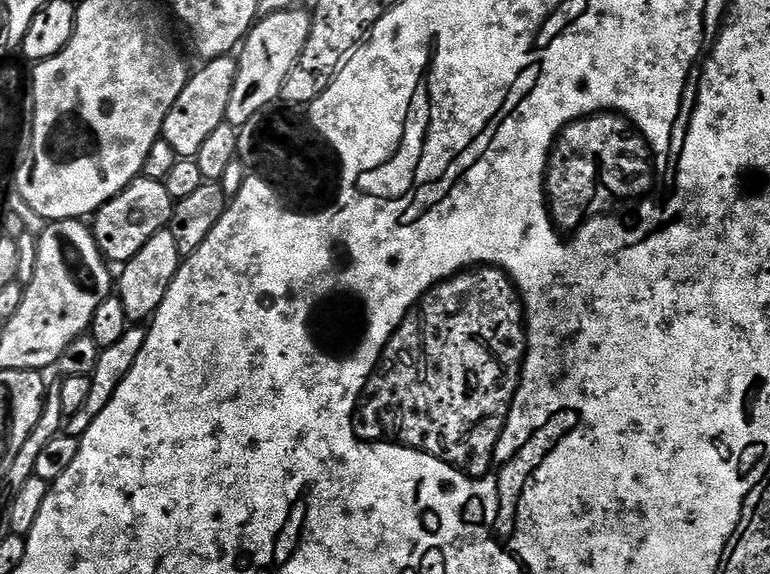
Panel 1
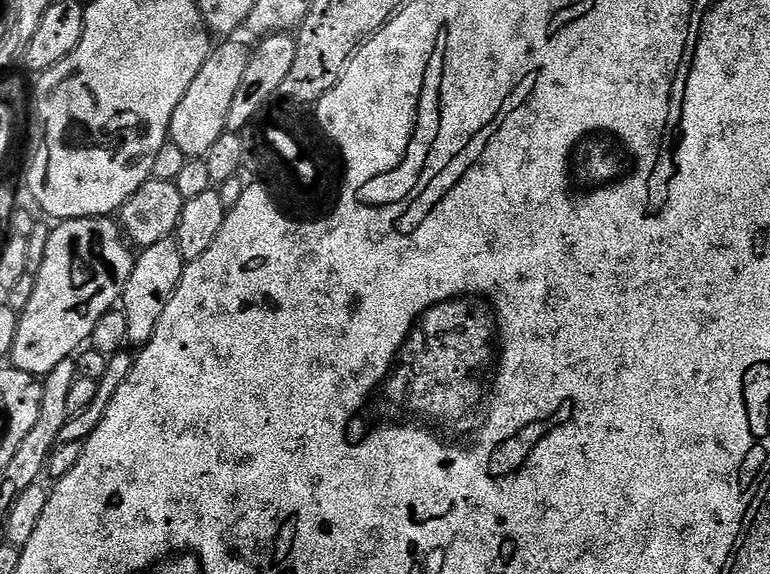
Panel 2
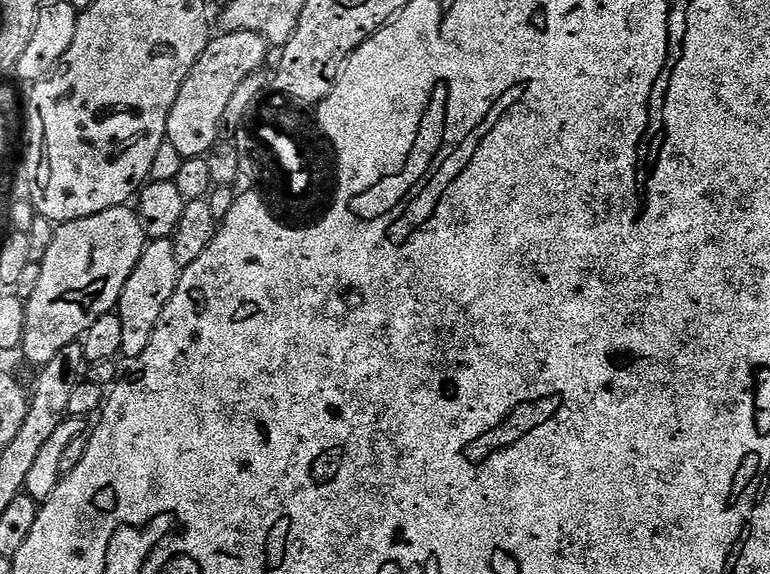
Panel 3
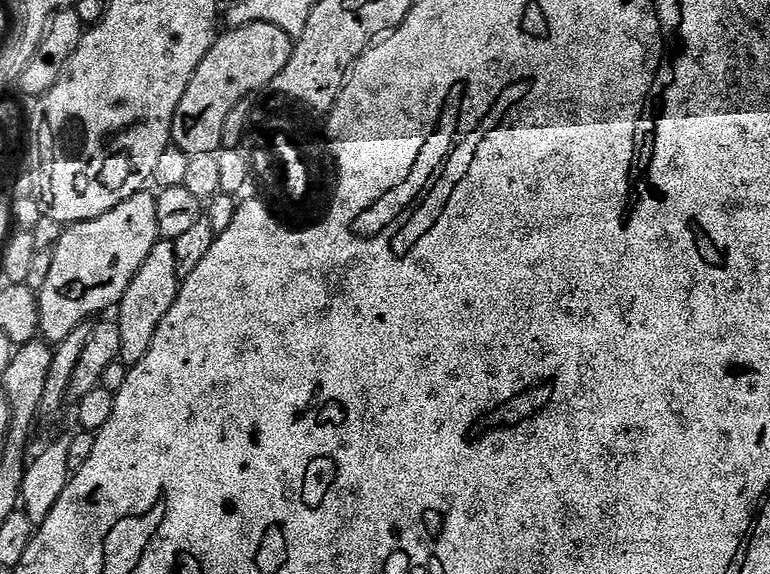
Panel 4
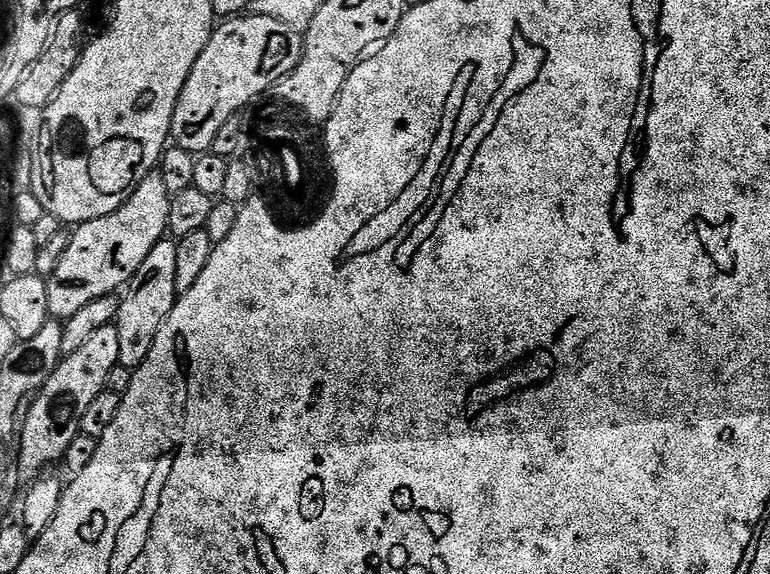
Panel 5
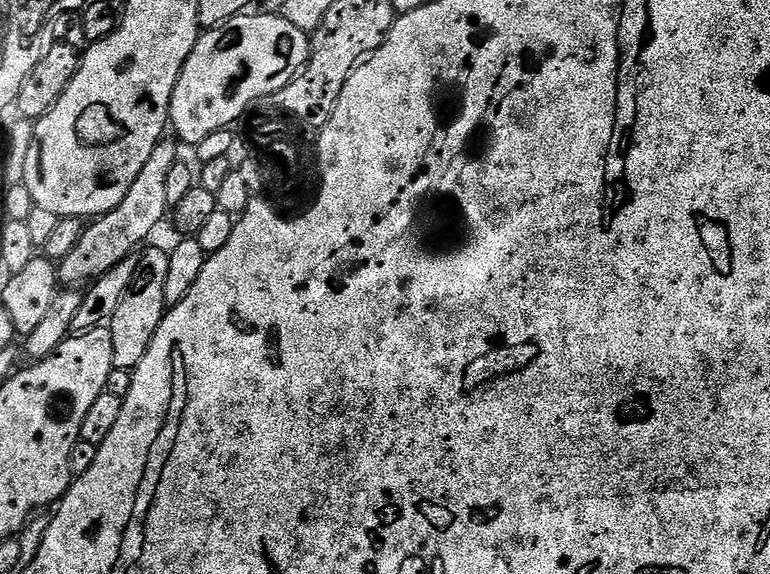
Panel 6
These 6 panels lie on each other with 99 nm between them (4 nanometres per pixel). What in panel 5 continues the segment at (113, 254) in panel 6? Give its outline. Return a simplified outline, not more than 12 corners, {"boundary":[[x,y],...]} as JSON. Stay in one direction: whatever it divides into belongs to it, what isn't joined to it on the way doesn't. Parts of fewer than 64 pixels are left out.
{"boundary":[[154,170],[72,232],[47,277],[49,317],[119,293],[165,239]]}

